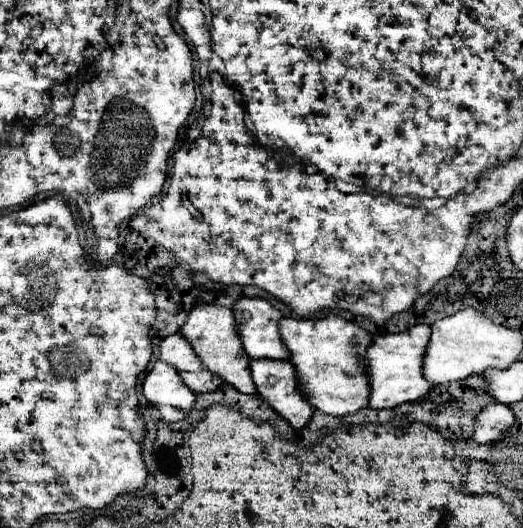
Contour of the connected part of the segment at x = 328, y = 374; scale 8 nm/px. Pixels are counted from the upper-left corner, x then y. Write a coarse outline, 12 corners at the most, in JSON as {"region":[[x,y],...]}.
{"region":[[337,314],[283,318],[317,410],[369,406],[369,332]]}

